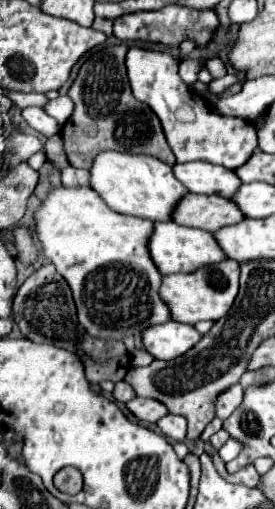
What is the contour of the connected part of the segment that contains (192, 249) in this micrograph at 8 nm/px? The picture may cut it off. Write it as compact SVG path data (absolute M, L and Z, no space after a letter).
M156 222L154 230L148 238L148 252L162 276L176 274L176 272L192 272L198 266L206 266L212 262L224 260L224 254L220 254L220 248L216 248L216 242L210 232L178 226L174 222Z

